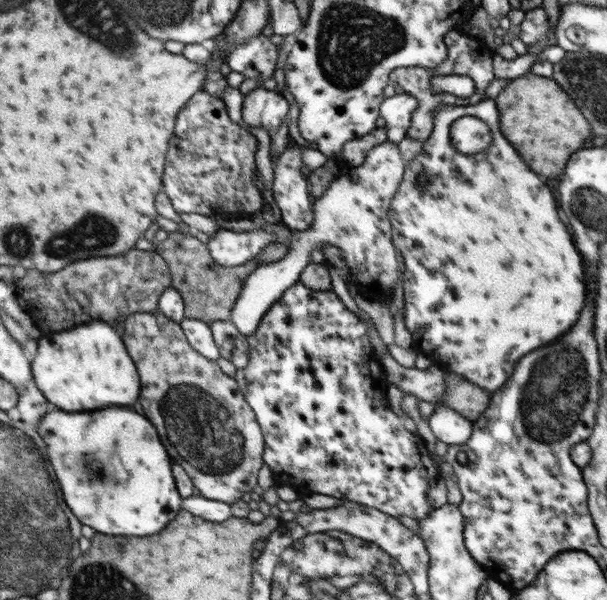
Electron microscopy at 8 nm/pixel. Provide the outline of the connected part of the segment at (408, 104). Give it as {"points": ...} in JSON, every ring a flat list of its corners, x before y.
{"points":[[407,93,385,98,379,106,379,114,385,119,387,138,399,144,411,126,411,116,417,110,419,101]]}

